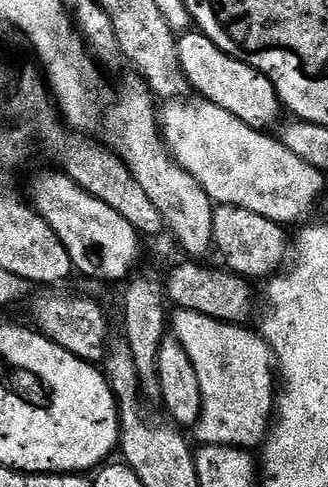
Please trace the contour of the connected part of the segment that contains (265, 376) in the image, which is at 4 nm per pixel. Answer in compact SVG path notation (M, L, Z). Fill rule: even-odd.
M177 309L169 317L172 335L184 346L200 378L202 417L192 436L199 445L228 444L254 450L265 441L276 415L276 361L266 339L241 324L226 324L199 312Z

